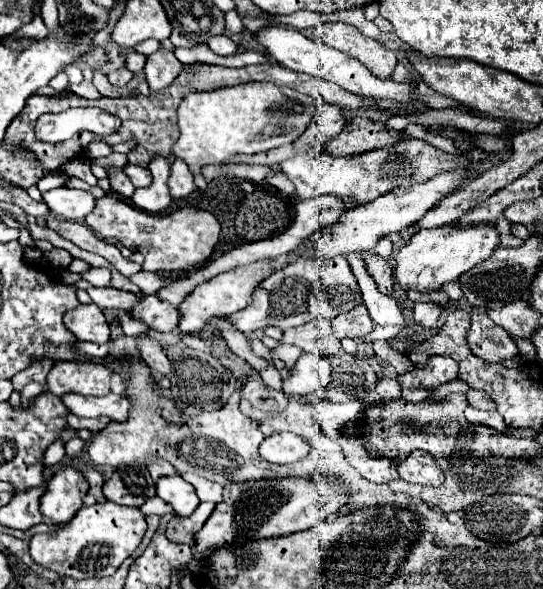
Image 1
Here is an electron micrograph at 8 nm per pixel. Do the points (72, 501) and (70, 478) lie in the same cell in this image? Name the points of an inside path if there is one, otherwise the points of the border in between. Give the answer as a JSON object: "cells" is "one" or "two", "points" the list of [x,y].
{"cells":"one","points":[[74,490]]}

